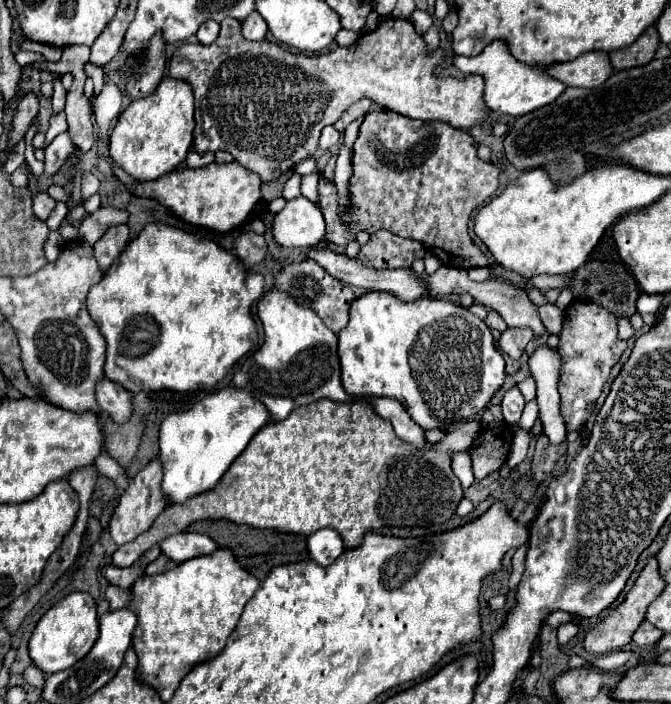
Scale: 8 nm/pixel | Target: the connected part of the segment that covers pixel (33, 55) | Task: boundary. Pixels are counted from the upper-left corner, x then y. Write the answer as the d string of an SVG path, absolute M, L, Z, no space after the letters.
M19 50L14 53L15 60L20 66L25 66L25 64L29 64L38 60L43 60L44 57L36 52Z

